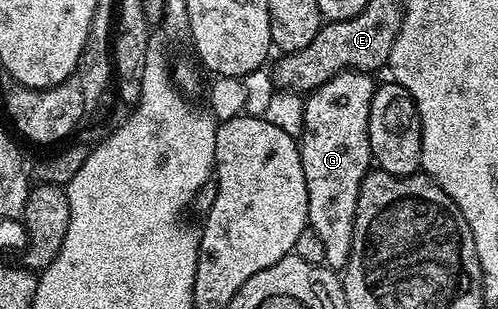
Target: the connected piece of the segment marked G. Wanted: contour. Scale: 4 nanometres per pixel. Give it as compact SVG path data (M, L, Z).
M346 70L335 74L327 82L304 97L303 126L299 137L303 174L307 182L307 198L309 199L308 227L319 234L323 241L325 264L334 270L344 269L347 258L351 254L353 227L355 226L355 206L359 198L359 186L363 178L371 171L369 155L369 135L367 134L367 118L375 87L374 77L368 72Z

